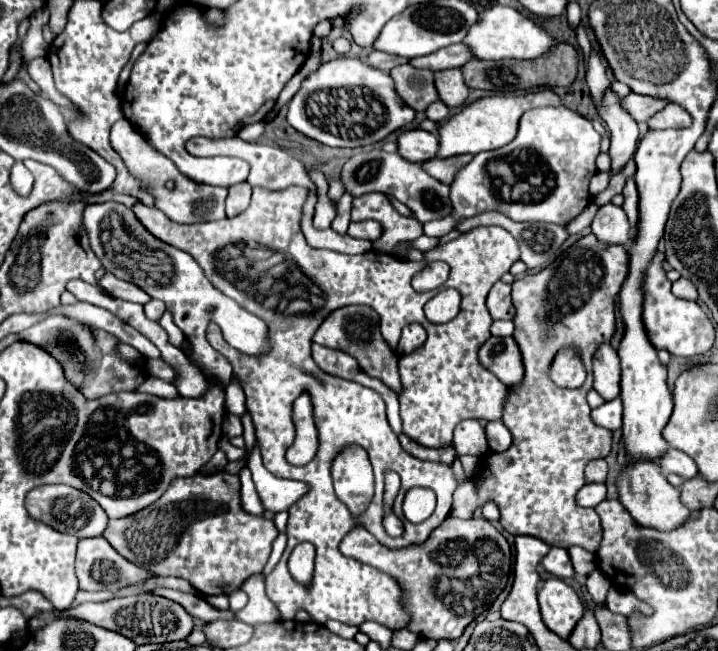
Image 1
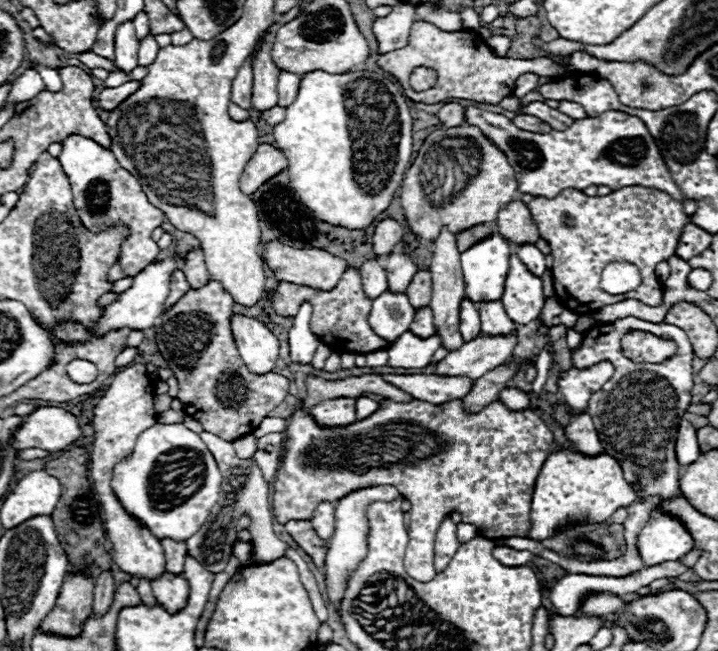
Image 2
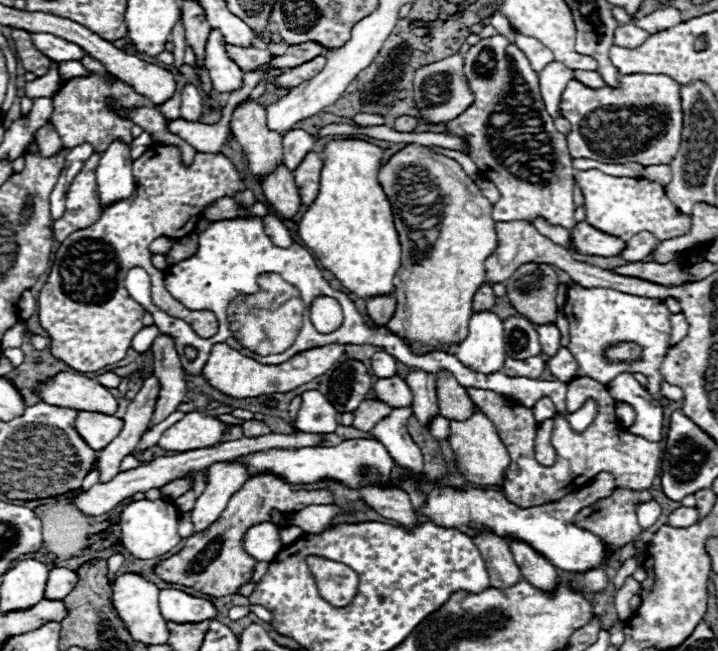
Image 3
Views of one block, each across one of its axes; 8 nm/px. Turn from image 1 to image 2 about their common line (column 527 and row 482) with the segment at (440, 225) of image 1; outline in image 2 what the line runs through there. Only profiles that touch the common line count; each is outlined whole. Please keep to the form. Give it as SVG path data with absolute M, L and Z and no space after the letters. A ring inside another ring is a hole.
M154 424L142 432L132 456L114 468L112 484L128 512L134 512L160 540L166 536L172 540L188 540L206 522L216 504L222 474L196 432L184 424Z

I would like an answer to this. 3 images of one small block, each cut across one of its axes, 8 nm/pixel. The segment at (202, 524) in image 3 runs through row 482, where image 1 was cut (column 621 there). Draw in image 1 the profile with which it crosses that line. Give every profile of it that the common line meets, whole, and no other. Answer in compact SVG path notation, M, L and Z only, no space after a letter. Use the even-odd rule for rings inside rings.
M612 202L604 204L592 222L592 232L602 242L626 244L630 238L630 222L626 218L626 212Z

